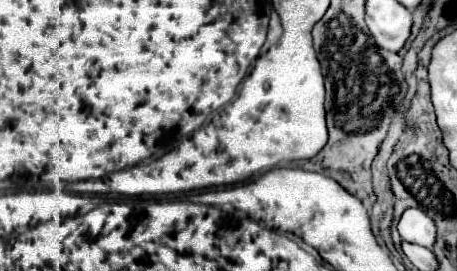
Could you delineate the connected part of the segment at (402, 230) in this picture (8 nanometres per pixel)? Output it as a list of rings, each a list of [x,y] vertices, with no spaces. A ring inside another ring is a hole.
[[[407,208],[397,226],[399,234],[407,242],[431,248],[435,244],[435,224],[421,208]]]

